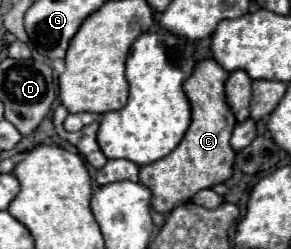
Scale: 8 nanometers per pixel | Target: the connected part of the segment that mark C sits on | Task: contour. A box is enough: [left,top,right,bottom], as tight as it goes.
[140,59,236,215]

